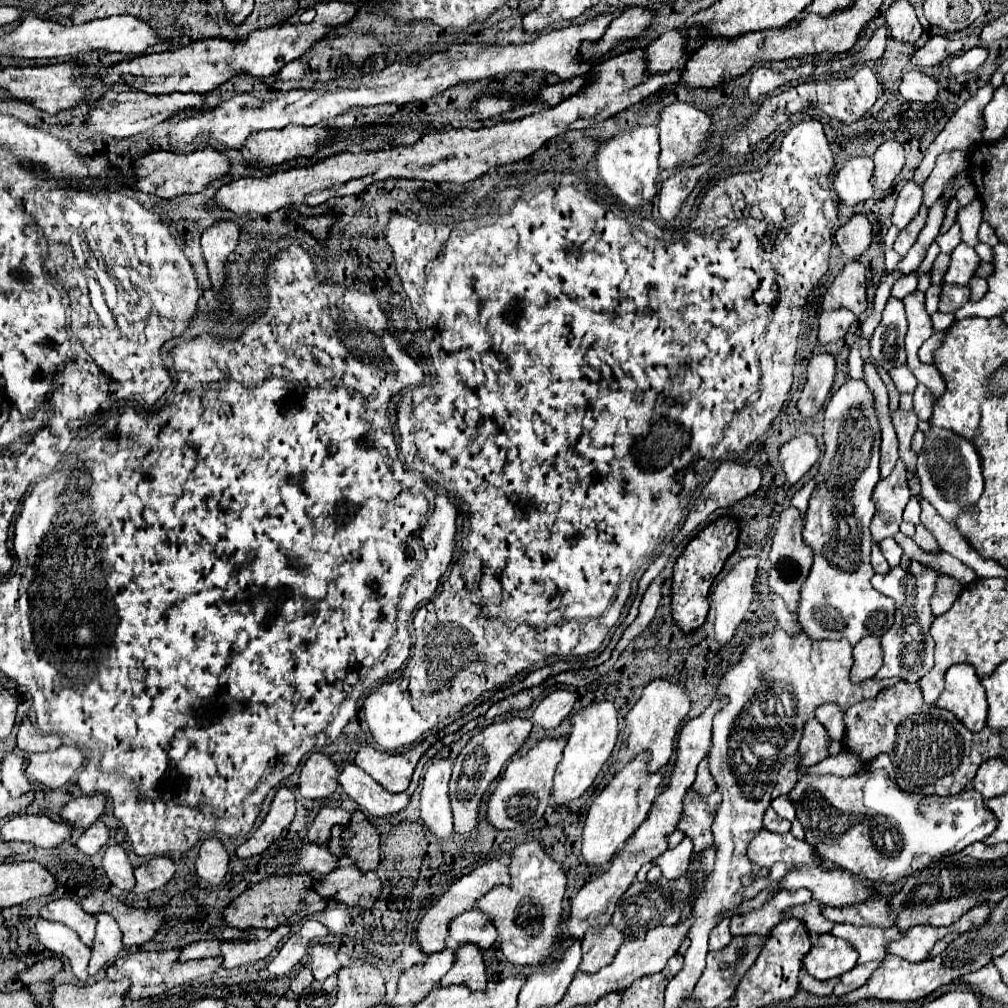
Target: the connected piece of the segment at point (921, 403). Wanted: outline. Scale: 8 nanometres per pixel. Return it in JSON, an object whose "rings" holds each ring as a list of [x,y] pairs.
{"rings":[[[918,384],[913,393],[913,411],[921,421],[929,421],[936,399],[925,386]]]}

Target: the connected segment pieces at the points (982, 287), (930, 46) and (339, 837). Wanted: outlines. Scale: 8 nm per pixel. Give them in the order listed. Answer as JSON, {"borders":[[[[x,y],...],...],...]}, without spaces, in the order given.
{"borders":[[[[973,277],[971,279],[971,301],[979,301],[987,293],[987,279]]],[[[931,37],[921,49],[917,49],[911,57],[915,67],[933,67],[941,65],[947,57],[957,55],[963,49],[963,39],[949,39],[949,37]]],[[[361,811],[351,815],[349,827],[333,827],[327,847],[339,859],[349,857],[363,873],[379,865],[379,833]]]]}

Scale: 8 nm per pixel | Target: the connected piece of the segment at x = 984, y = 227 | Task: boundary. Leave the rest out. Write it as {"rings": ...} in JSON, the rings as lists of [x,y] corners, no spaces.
{"rings":[[[983,221],[981,227],[979,227],[979,241],[987,243],[987,245],[991,245],[991,247],[995,247],[995,245],[999,243],[999,237],[995,235],[995,231],[989,227],[987,221]]]}

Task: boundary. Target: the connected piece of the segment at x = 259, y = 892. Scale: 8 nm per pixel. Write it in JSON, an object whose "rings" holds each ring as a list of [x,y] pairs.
{"rings":[[[273,875],[243,891],[229,907],[223,909],[223,921],[235,929],[275,929],[281,923],[297,925],[301,919],[309,917],[311,913],[323,911],[327,903],[319,899],[319,895],[311,895],[307,887],[311,887],[313,879],[309,875]]]}

